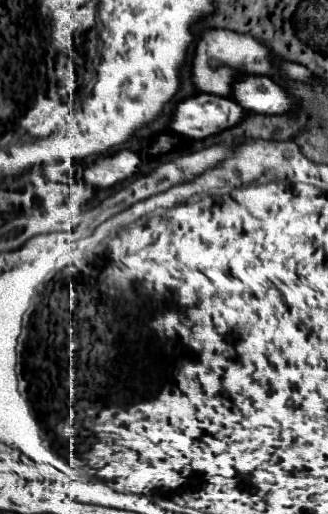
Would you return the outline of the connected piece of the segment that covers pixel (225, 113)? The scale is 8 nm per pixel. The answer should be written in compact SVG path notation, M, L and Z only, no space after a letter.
M197 94L175 106L167 128L183 138L205 138L217 134L245 118L245 110L231 98Z

